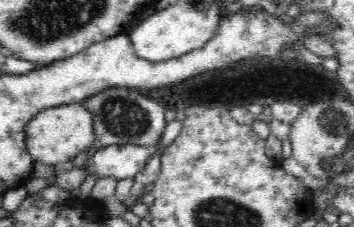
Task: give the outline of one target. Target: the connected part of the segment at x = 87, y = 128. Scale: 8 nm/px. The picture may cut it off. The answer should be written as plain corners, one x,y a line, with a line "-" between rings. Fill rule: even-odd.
81,103
61,105
37,112
25,128
25,144
34,162
57,166
87,151
95,142
93,115

